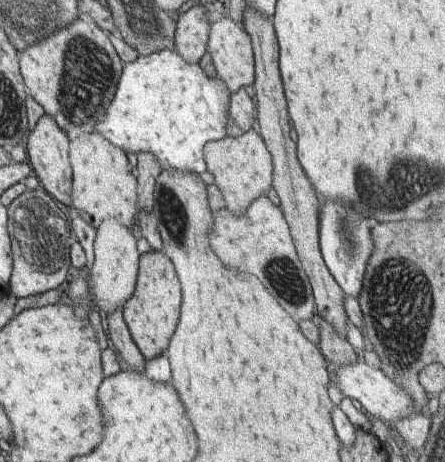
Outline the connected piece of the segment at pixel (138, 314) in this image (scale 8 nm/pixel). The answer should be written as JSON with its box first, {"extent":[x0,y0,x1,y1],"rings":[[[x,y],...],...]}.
{"extent":[123,250,182,359],"rings":[[[151,250],[141,254],[137,285],[133,295],[123,305],[123,316],[133,341],[146,359],[153,359],[167,349],[179,319],[181,293],[182,287],[177,281],[175,269],[163,253]]]}

